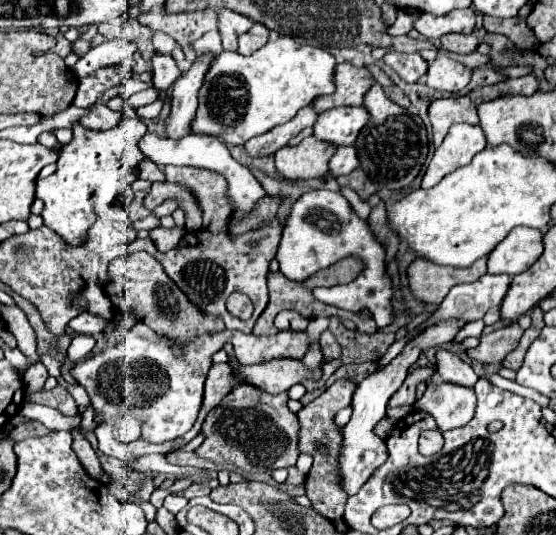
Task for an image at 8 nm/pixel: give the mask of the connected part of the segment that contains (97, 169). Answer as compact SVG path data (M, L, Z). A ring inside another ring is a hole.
M122 116L120 124L112 130L96 132L96 130L84 130L84 126L74 126L74 140L66 146L60 146L58 154L58 170L48 176L38 180L36 186L36 198L44 202L42 210L42 220L46 226L54 226L54 232L70 246L80 246L86 242L86 232L94 224L96 214L94 214L94 186L96 178L104 174L110 164L116 164L120 168L130 160L130 154L136 154L136 136L146 132L146 124L140 118L128 118Z

